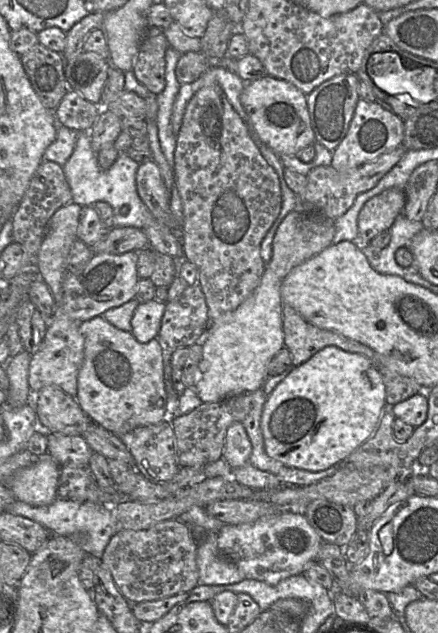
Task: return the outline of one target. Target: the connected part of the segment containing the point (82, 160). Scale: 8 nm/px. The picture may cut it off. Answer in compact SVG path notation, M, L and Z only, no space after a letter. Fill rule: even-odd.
M80 132L71 156L62 166L71 189L72 202L82 207L94 205L97 201L107 202L113 209L113 226L143 228L154 217L136 188L136 172L140 164L122 152L108 169L102 169L98 165L97 154L92 147L90 133Z

